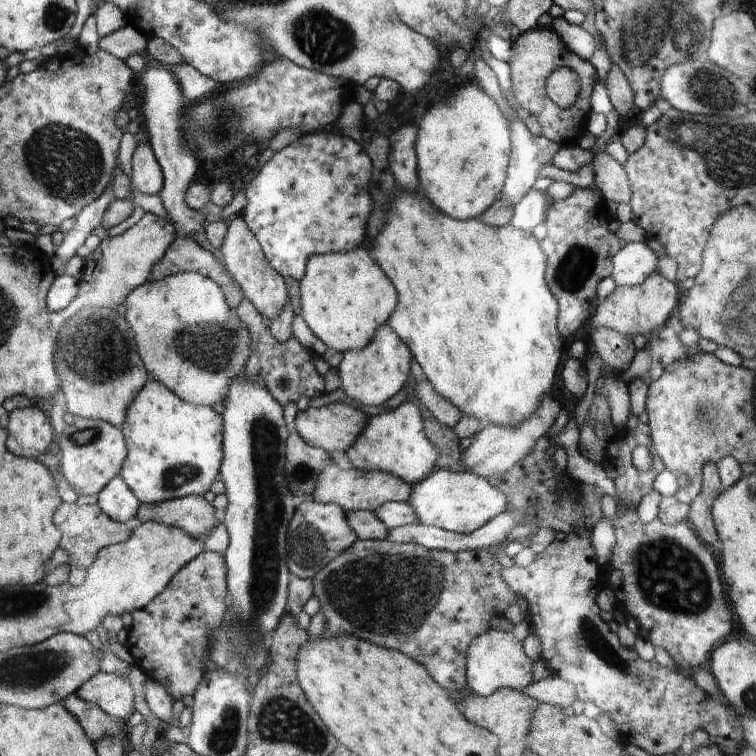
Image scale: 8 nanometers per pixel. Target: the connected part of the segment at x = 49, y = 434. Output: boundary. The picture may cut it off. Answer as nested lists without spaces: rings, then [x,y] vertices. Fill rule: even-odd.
[[[36,405],[12,411],[6,430],[8,451],[28,459],[38,459],[57,440],[50,417]]]

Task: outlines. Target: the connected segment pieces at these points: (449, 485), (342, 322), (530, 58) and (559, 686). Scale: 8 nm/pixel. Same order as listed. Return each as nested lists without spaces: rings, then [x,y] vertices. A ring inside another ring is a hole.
[[[436,468],[411,490],[408,504],[416,510],[420,523],[454,533],[472,533],[508,508],[504,492],[494,488],[487,479],[466,470],[453,473]]]
[[[362,248],[310,256],[300,291],[300,315],[306,325],[328,349],[341,353],[365,348],[376,328],[386,324],[396,308],[394,286]]]
[[[537,27],[521,32],[512,42],[515,55],[508,62],[512,79],[514,98],[524,110],[528,110],[541,125],[541,135],[561,147],[578,146],[578,139],[587,130],[587,121],[592,114],[592,94],[594,86],[600,82],[594,66],[573,54],[562,43],[552,28]],[[559,67],[569,67],[578,76],[580,94],[576,103],[566,110],[559,108],[546,95],[545,85],[548,76]]]
[[[553,674],[549,678],[534,681],[522,692],[534,698],[534,700],[538,700],[538,702],[556,706],[560,710],[568,706],[572,707],[574,702],[579,700],[575,687],[570,682],[564,681]]]

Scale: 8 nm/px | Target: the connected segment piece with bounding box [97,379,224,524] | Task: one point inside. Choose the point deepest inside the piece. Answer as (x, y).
(174, 449)

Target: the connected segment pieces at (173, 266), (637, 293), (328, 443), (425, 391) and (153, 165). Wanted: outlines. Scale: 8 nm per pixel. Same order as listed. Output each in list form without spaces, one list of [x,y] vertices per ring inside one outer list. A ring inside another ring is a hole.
[[[177,234],[173,244],[170,244],[166,254],[162,256],[162,260],[154,264],[150,279],[162,280],[178,272],[196,272],[214,280],[224,292],[230,308],[237,308],[244,300],[239,285],[223,269],[222,262],[218,262],[214,254],[204,250],[194,239],[181,234]]]
[[[656,271],[652,272],[648,279],[638,286],[630,288],[617,286],[614,294],[610,296],[610,300],[599,302],[587,329],[579,336],[588,339],[591,329],[607,327],[630,336],[653,337],[676,314],[682,300],[679,294],[680,290],[680,285],[675,281],[666,280],[662,274],[658,274]]]
[[[334,402],[320,406],[320,408],[308,408],[304,411],[298,411],[296,420],[292,426],[302,439],[312,447],[319,447],[329,455],[336,451],[347,452],[350,446],[354,445],[358,436],[364,432],[368,426],[369,416],[362,410],[354,408],[350,404],[343,402]]]
[[[428,380],[420,382],[414,386],[414,394],[418,396],[420,392],[420,403],[426,406],[426,409],[442,424],[442,426],[448,426],[448,428],[454,429],[454,423],[460,420],[464,415],[458,412],[458,408],[454,408],[450,404],[450,400],[438,396],[432,388],[432,384]]]
[[[149,142],[139,144],[130,160],[132,173],[130,176],[130,194],[134,192],[145,195],[158,195],[163,188],[163,173],[156,161]]]

